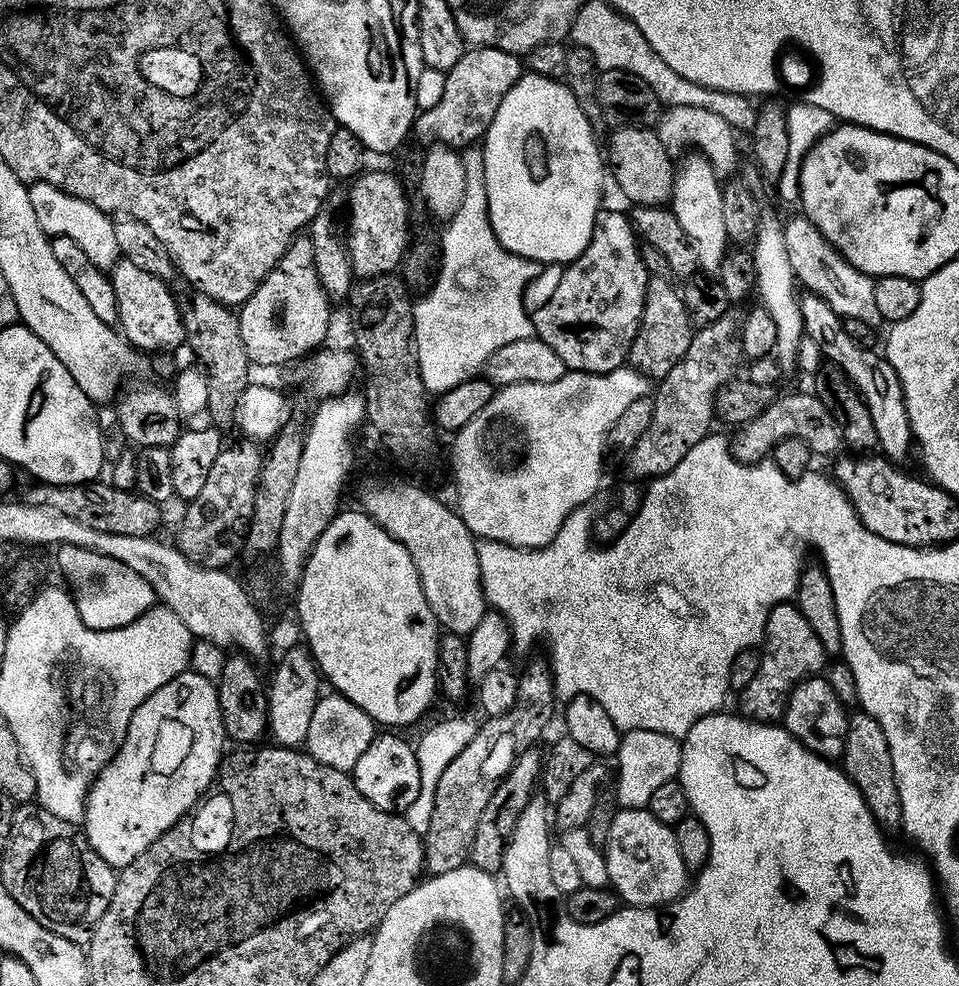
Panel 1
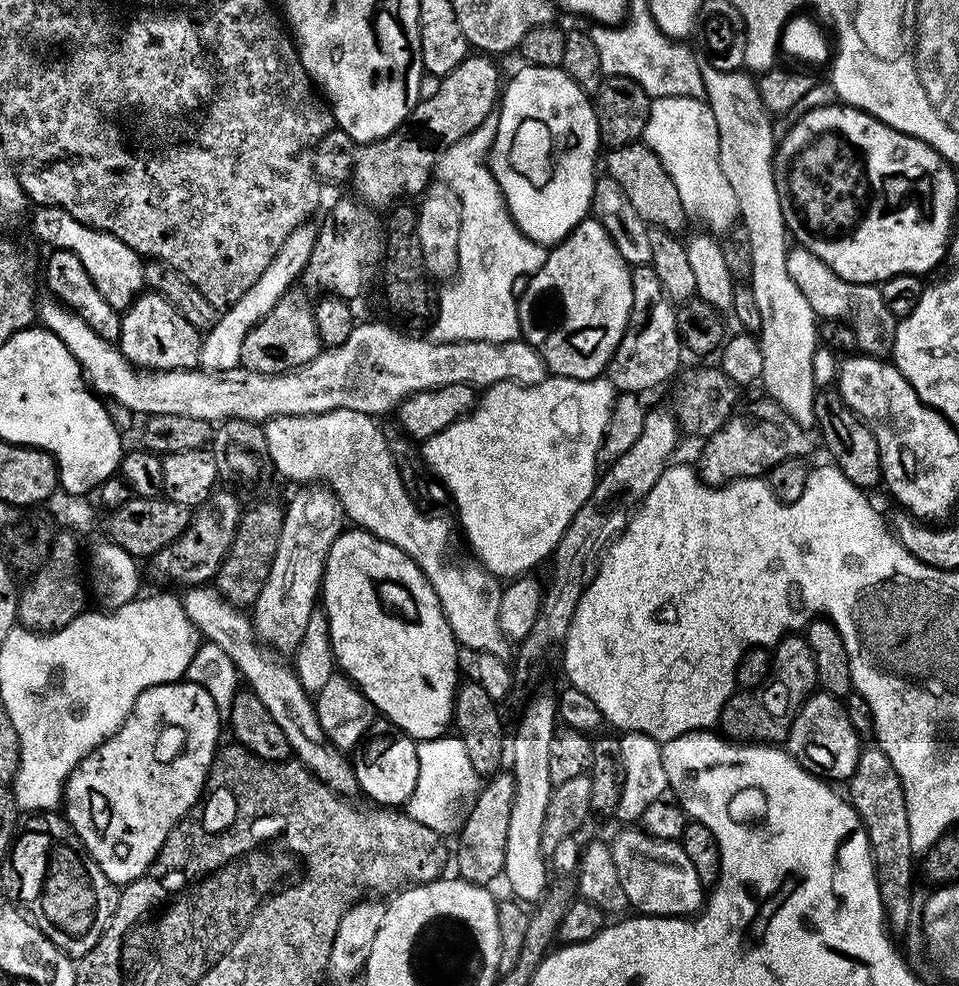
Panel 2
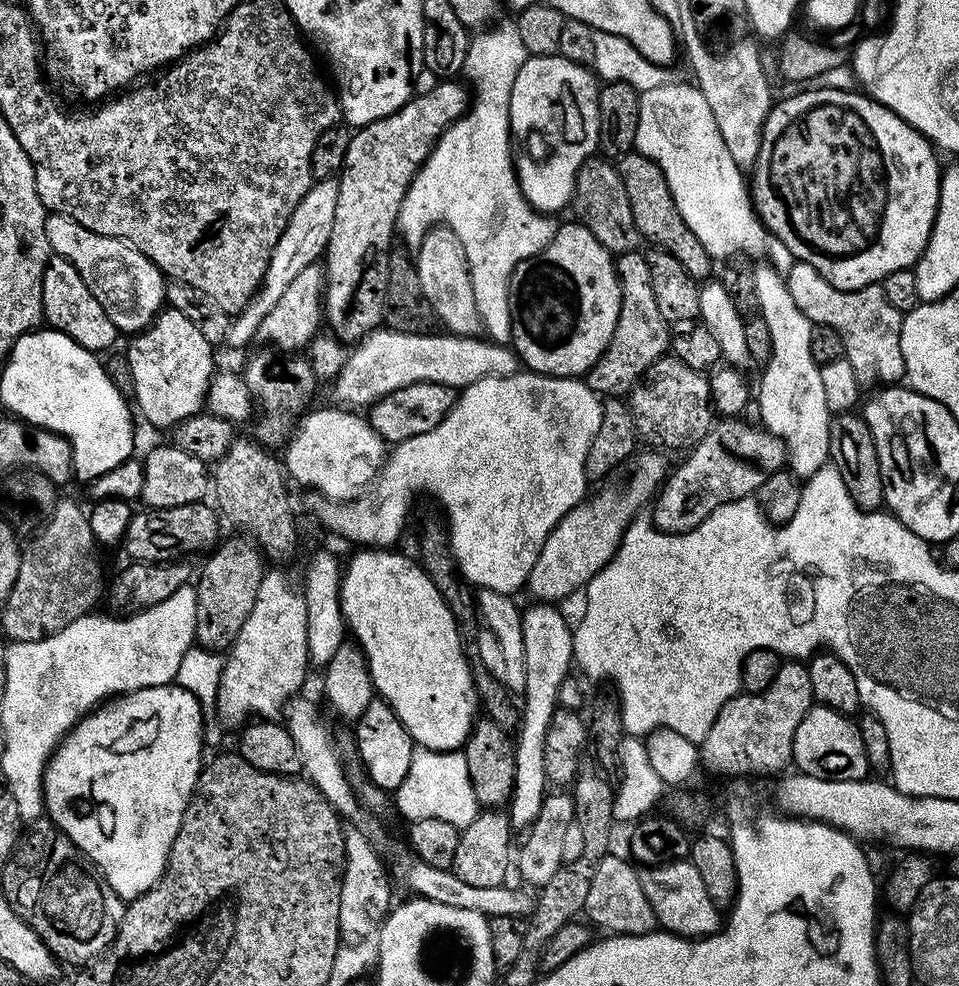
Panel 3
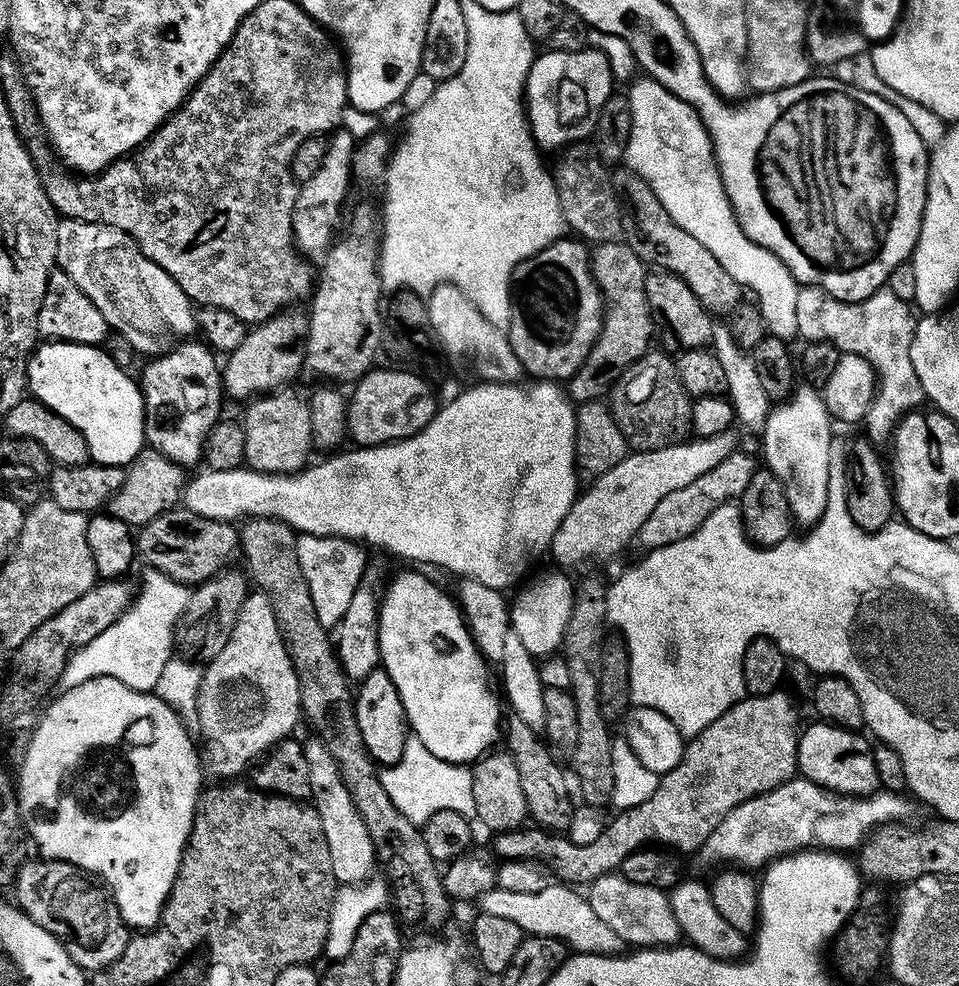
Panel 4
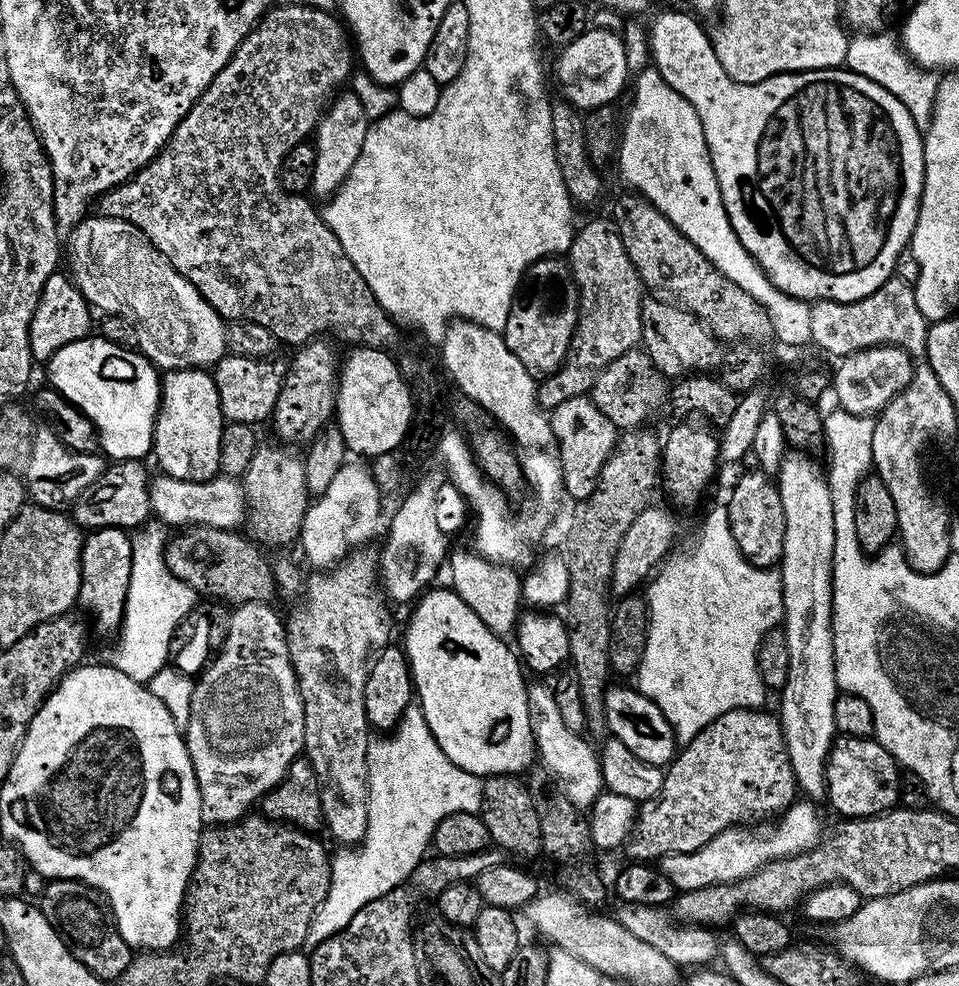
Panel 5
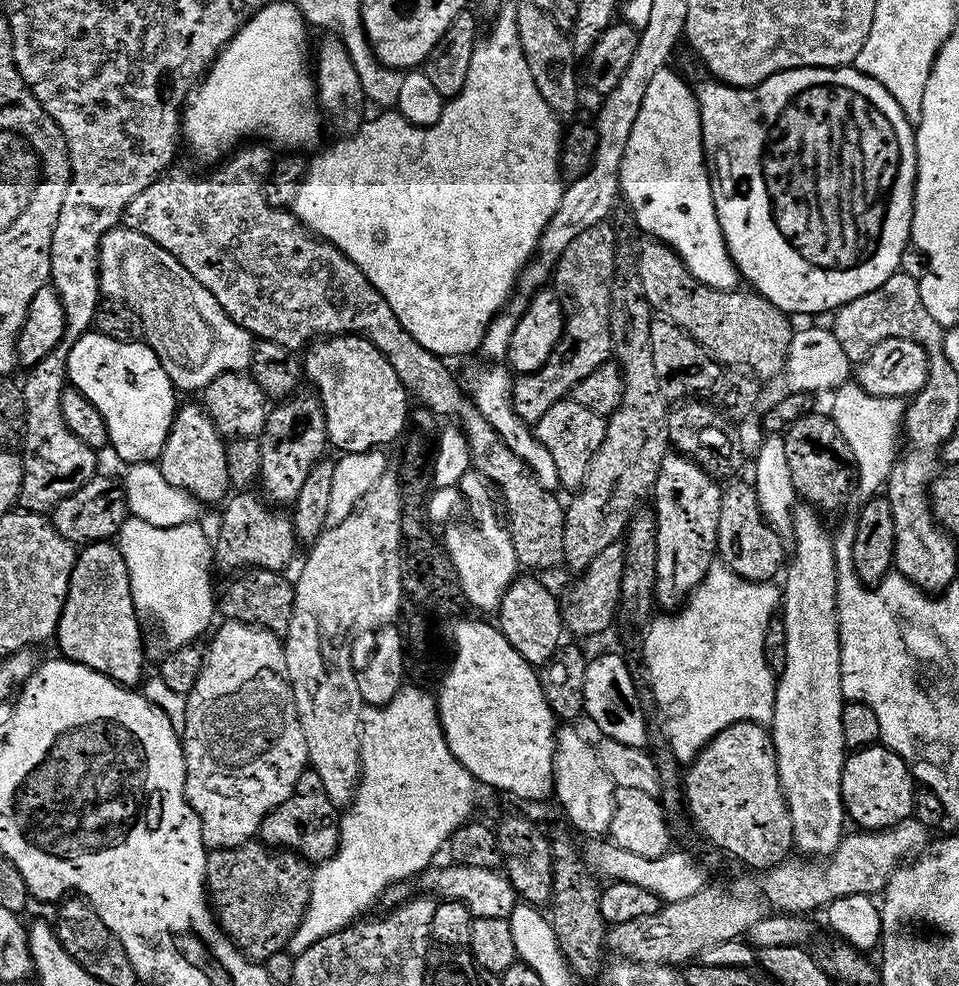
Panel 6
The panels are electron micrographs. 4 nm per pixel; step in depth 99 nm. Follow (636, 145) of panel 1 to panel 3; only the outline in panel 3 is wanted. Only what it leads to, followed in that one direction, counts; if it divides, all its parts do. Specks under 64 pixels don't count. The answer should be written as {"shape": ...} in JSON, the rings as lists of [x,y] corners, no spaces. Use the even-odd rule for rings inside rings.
{"shape":[[[633,150],[619,157],[615,165],[617,174],[622,178],[622,186],[626,186],[626,198],[630,198],[630,210],[634,213],[634,226],[638,226],[641,237],[649,245],[674,254],[674,258],[678,258],[678,262],[686,266],[688,273],[697,282],[707,281],[713,275],[714,258],[706,250],[706,246],[698,242],[694,230],[686,226],[686,218],[678,214],[678,206],[670,194],[670,186],[666,186],[666,174],[662,174],[658,162]]]}

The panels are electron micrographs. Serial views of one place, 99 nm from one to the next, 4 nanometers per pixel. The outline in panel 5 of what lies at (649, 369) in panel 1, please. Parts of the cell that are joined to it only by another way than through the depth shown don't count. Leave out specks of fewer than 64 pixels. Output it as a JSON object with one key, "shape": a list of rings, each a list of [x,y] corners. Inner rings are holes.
{"shape":[[[611,218],[592,220],[589,224],[579,225],[573,235],[566,259],[572,270],[572,280],[580,293],[580,313],[566,358],[554,374],[543,377],[536,390],[536,401],[545,410],[557,408],[561,402],[591,393],[598,374],[614,358],[622,358],[626,350],[641,343],[640,301],[642,285],[634,262],[622,246],[622,238]]]}

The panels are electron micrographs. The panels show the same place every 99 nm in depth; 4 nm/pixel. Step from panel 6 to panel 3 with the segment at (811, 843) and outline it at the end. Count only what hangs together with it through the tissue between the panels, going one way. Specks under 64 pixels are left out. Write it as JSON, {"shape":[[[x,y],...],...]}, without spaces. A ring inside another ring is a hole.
{"shape":[[[757,267],[756,302],[759,315],[764,317],[766,326],[770,326],[770,342],[772,353],[763,365],[764,377],[760,380],[758,399],[761,402],[761,418],[759,423],[778,439],[784,441],[787,452],[787,467],[796,478],[807,478],[815,474],[823,464],[829,463],[828,447],[830,446],[830,411],[826,404],[825,387],[822,386],[821,365],[810,352],[811,334],[814,325],[811,320],[794,306],[794,298],[790,298],[787,279],[777,272],[775,267]]]}

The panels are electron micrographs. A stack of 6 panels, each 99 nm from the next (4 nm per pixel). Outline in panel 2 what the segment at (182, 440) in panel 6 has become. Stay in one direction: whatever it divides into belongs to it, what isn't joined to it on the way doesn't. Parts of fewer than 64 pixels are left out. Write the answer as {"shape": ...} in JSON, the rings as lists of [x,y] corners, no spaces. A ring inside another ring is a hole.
{"shape":[[[151,290],[133,300],[120,317],[118,347],[140,370],[192,370],[200,362],[202,336],[164,296]]]}

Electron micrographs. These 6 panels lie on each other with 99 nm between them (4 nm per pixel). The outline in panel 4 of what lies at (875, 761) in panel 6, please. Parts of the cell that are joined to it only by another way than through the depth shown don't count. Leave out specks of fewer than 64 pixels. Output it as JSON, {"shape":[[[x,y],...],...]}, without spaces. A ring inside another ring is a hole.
{"shape":[[[815,723],[809,728],[807,725],[800,733],[796,755],[799,775],[818,786],[829,788],[831,792],[839,792],[842,796],[868,796],[877,791],[880,779],[878,770],[874,768],[869,737],[850,728],[840,728],[837,724]]]}

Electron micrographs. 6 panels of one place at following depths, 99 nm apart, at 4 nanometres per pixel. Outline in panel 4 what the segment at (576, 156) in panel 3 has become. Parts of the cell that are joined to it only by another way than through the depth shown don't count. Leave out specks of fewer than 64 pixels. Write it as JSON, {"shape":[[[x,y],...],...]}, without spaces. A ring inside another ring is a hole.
{"shape":[[[595,46],[577,52],[547,51],[532,61],[524,87],[524,102],[536,147],[545,153],[555,153],[569,144],[587,141],[595,133],[598,114],[606,98],[614,94],[614,64],[609,53],[607,56],[599,52]]]}

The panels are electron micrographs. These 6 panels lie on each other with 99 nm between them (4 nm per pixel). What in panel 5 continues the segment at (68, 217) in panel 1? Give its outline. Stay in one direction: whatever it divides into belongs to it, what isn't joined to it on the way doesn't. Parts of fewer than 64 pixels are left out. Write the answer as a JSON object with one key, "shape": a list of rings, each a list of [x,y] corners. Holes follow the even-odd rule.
{"shape":[[[99,214],[89,215],[87,218],[80,221],[75,228],[72,229],[66,240],[66,260],[72,263],[70,275],[77,288],[84,295],[85,300],[93,309],[99,310],[104,314],[115,314],[122,319],[129,321],[134,330],[137,331],[136,348],[144,357],[152,361],[160,370],[171,370],[174,368],[202,368],[205,370],[211,369],[218,361],[223,360],[228,352],[226,321],[224,317],[218,315],[214,310],[214,306],[210,306],[210,302],[206,302],[206,298],[202,298],[202,294],[197,290],[192,283],[186,278],[182,278],[182,274],[178,274],[174,270],[174,266],[170,266],[170,262],[165,256],[158,251],[150,242],[150,238],[146,238],[146,234],[142,234],[142,230],[135,228],[130,222],[120,220],[117,216],[102,216]]]}

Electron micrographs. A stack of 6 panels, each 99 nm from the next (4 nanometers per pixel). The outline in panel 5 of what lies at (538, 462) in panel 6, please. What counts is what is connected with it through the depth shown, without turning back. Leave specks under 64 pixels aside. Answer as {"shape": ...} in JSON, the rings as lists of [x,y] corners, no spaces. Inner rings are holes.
{"shape":[[[456,318],[451,322],[453,324],[444,332],[440,356],[449,378],[460,387],[459,395],[475,402],[487,415],[489,412],[497,420],[495,423],[524,450],[547,449],[553,443],[552,421],[536,401],[537,377],[529,374],[526,366],[510,354],[510,346],[506,346],[501,333],[483,328],[472,320]]]}

